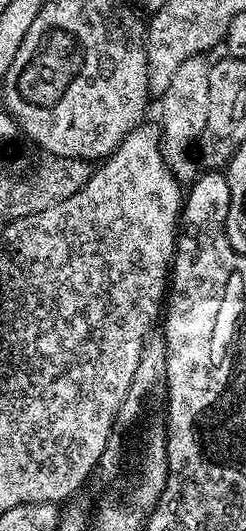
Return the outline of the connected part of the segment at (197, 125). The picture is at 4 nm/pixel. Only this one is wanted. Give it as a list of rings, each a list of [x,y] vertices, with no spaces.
[[[203,55],[189,57],[173,73],[169,89],[161,97],[163,123],[161,122],[161,154],[167,168],[180,184],[190,185],[197,178],[197,159],[193,152],[199,146],[201,133],[205,133],[205,121],[209,121],[209,73],[211,63]]]

